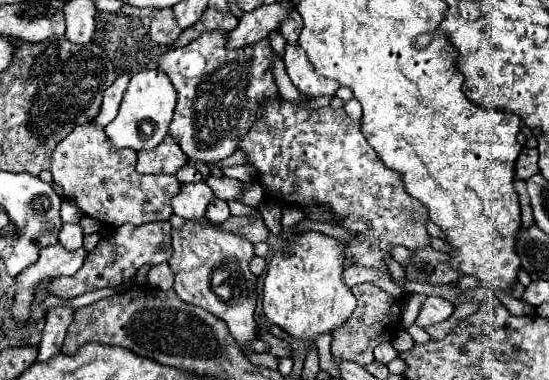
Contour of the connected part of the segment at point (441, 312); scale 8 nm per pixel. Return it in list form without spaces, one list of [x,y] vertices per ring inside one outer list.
[[[427,297],[427,301],[423,303],[419,317],[417,317],[417,325],[419,327],[429,327],[429,325],[437,325],[441,321],[445,321],[451,313],[453,313],[453,305],[441,297]]]

